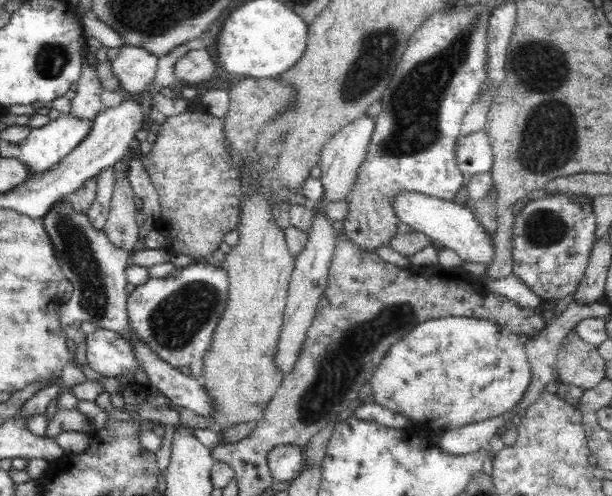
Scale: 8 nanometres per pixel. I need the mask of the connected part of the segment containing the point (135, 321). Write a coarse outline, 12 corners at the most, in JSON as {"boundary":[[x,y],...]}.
{"boundary":[[194,262],[126,300],[132,336],[204,380],[226,266]]}

